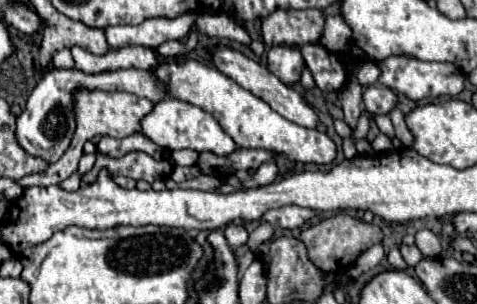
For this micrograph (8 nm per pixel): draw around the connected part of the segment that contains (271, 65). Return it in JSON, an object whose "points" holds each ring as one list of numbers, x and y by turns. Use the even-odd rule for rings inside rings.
{"points":[[278,45,278,47,272,47,268,51,268,69,286,85,292,85,296,81,300,81,300,75,302,75,302,69,304,69,304,57,298,49,290,49,288,45]]}

